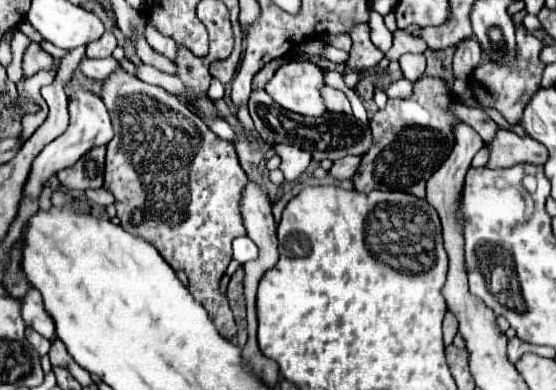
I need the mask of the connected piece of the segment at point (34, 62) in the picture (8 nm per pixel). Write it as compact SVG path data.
M30 43L30 47L24 53L24 61L22 61L22 69L24 75L30 77L34 73L38 73L40 69L48 69L52 65L52 57L42 51L42 47L38 43Z

